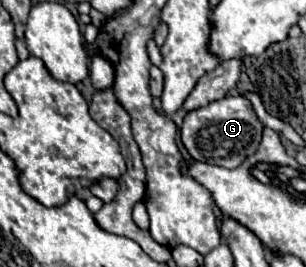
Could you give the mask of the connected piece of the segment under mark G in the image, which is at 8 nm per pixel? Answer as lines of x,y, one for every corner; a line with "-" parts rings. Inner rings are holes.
225,96
203,108
187,112
179,136
193,160
225,168
237,168
245,158
257,152
261,142
261,132
263,124
255,116
251,102
243,96

